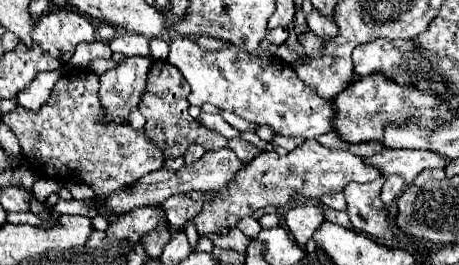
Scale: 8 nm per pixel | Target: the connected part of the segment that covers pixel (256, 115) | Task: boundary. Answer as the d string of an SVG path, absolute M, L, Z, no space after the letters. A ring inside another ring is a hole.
M176 38L170 42L168 62L186 78L192 90L188 94L192 106L202 106L206 102L214 104L220 110L234 112L258 126L270 124L274 134L280 136L318 138L320 134L334 130L334 100L326 100L304 86L288 64L282 64L270 54L250 54L236 46L208 52L190 38Z

